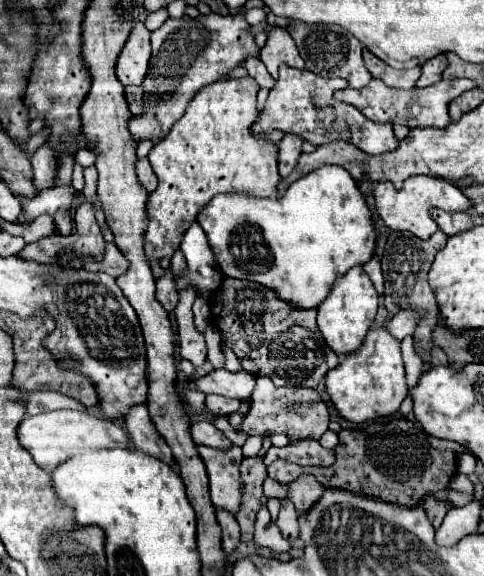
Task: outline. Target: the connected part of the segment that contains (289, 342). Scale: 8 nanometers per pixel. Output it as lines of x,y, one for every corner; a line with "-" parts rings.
224,278
216,290
216,316
212,320
222,334
222,344
238,356
242,368
252,376
268,376
274,386
316,388
340,362
316,326
316,310
300,310
278,300
272,290
256,282

